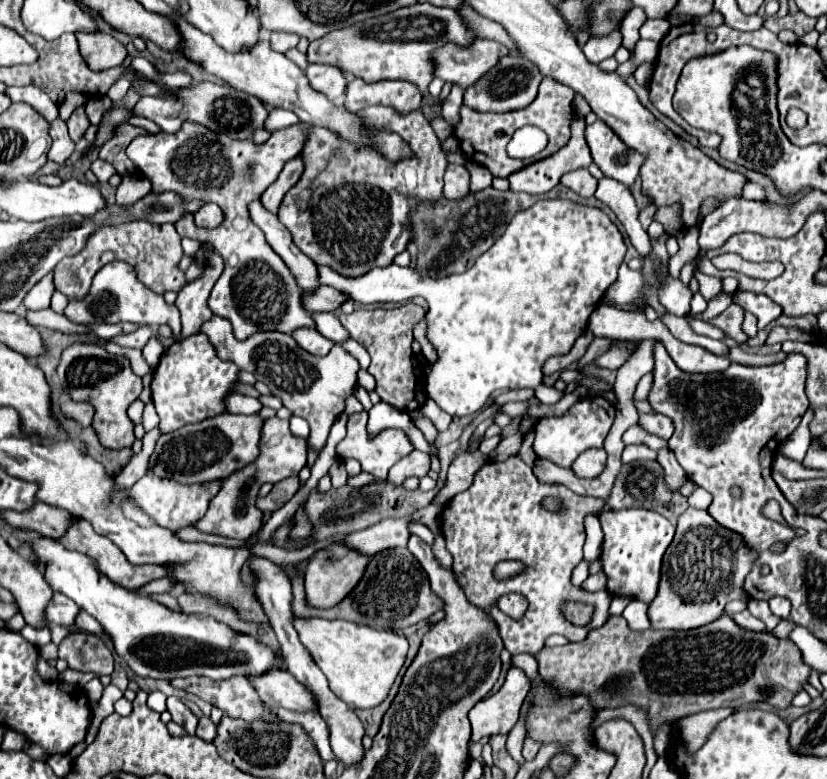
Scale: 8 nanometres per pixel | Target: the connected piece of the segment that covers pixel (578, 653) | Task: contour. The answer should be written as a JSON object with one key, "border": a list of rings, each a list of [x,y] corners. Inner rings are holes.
{"border":[[[727,614],[713,620],[711,624],[705,624],[703,628],[687,632],[653,628],[645,632],[633,632],[629,630],[623,616],[611,616],[607,624],[603,624],[603,628],[591,630],[585,640],[557,648],[543,648],[535,658],[539,662],[539,674],[549,682],[551,690],[557,696],[587,694],[591,706],[597,712],[603,708],[621,708],[635,704],[647,710],[653,734],[663,724],[721,706],[765,702],[769,706],[785,710],[791,706],[793,696],[801,692],[811,674],[811,666],[801,660],[801,650],[793,640],[775,638],[771,632],[743,632],[743,628],[739,628]]]}

